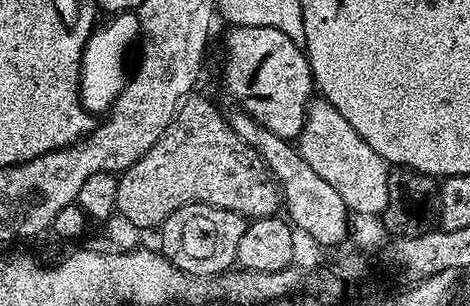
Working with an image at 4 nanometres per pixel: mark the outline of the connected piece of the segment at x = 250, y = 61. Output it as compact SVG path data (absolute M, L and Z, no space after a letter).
M232 27L224 39L224 87L232 99L237 99L239 110L254 117L261 127L278 133L278 137L289 141L299 140L308 108L313 102L314 80L308 64L308 56L301 44L290 41L286 33L269 27Z

